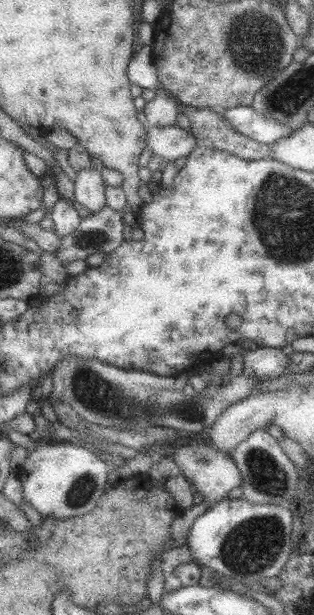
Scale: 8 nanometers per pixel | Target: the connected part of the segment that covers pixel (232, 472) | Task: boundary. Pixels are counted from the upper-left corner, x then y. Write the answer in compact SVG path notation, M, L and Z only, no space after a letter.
M208 444L172 446L170 451L171 453L167 454L173 458L181 474L188 480L194 491L203 495L203 501L211 506L227 498L228 492L232 489L239 488L240 484L242 484L238 468L236 468L228 452L218 452Z

